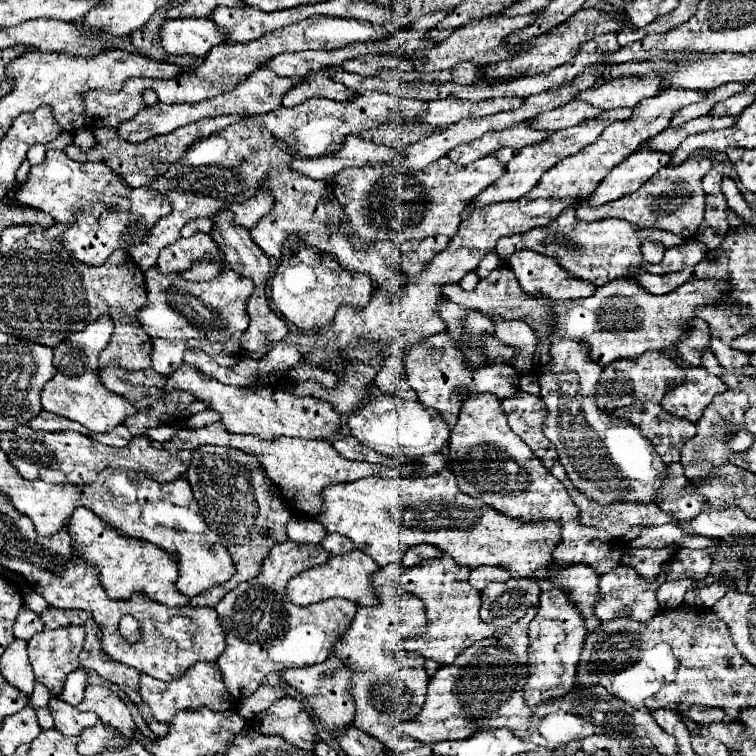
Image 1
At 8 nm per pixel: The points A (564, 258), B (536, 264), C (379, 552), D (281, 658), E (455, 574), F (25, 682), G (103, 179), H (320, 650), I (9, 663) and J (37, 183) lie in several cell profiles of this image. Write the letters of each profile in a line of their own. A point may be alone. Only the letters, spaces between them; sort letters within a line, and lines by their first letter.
A
B
C
D H
E
F I
G J

